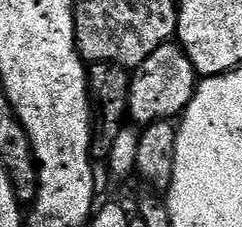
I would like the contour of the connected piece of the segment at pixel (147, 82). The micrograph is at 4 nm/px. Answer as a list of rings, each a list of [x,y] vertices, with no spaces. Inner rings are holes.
[[[169,42],[158,46],[146,62],[142,62],[132,72],[128,114],[136,126],[153,124],[159,120],[172,120],[179,117],[192,101],[196,92],[198,73],[179,43]]]

